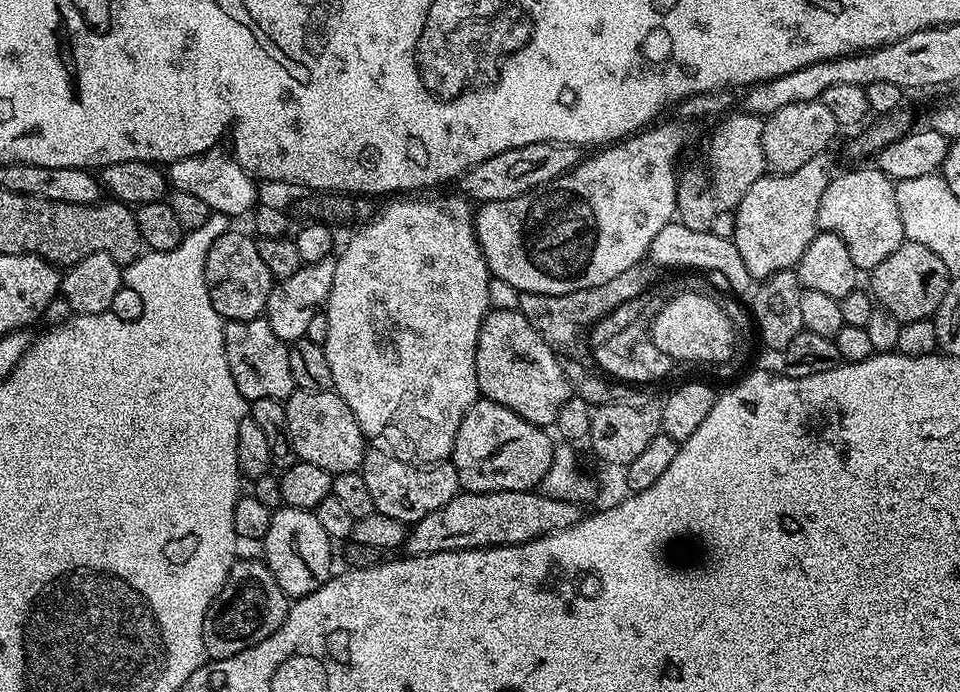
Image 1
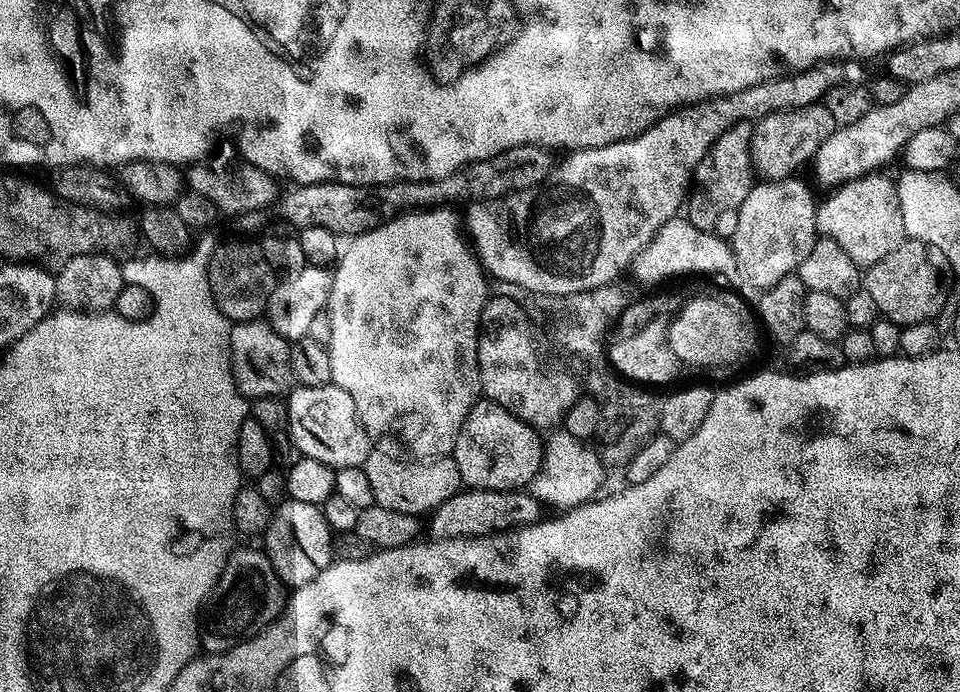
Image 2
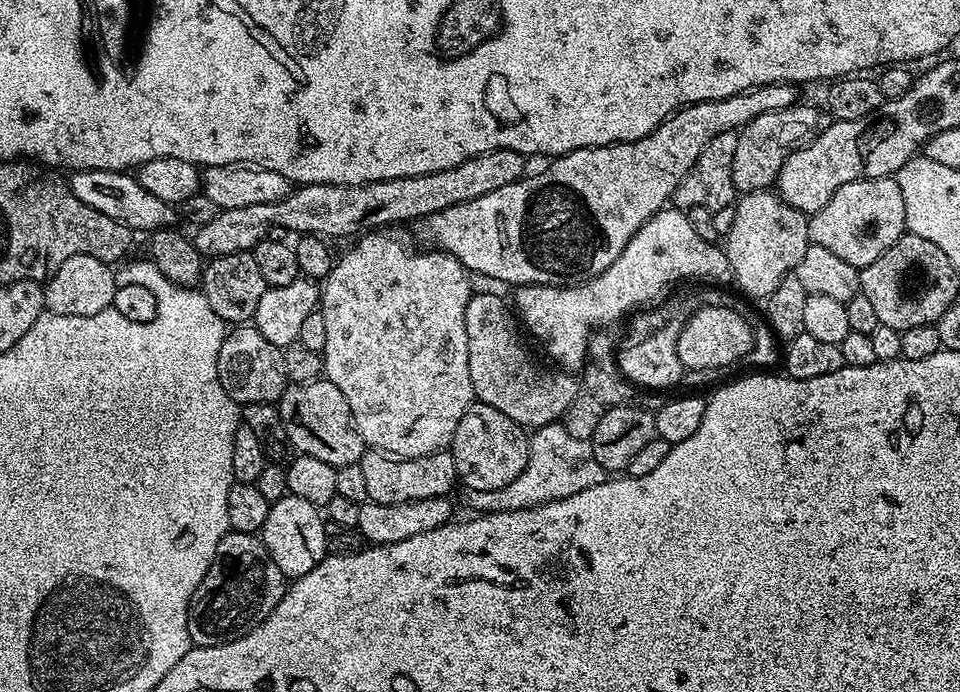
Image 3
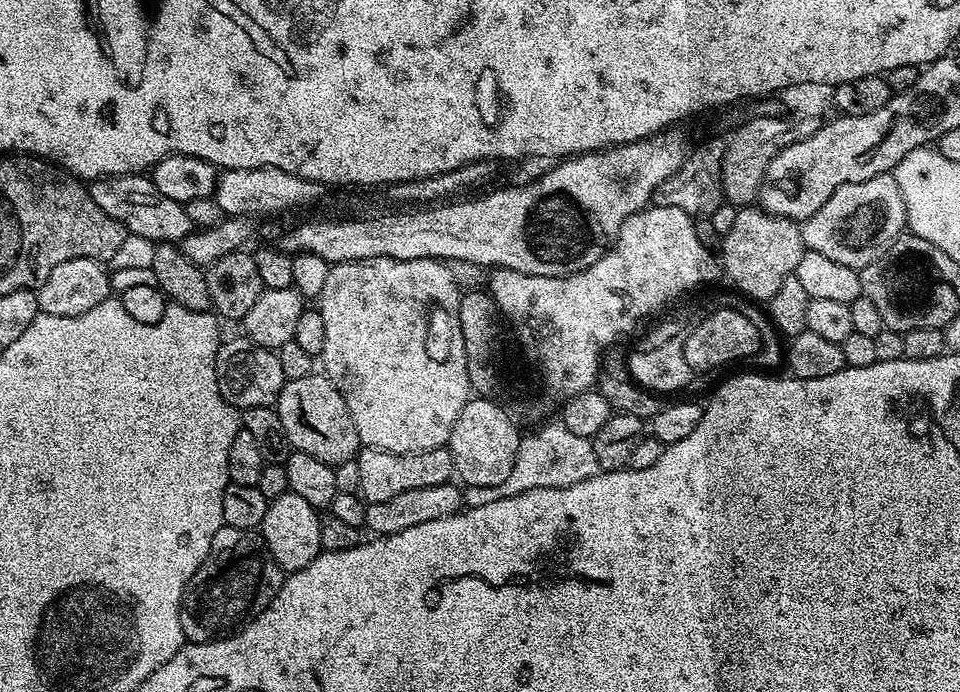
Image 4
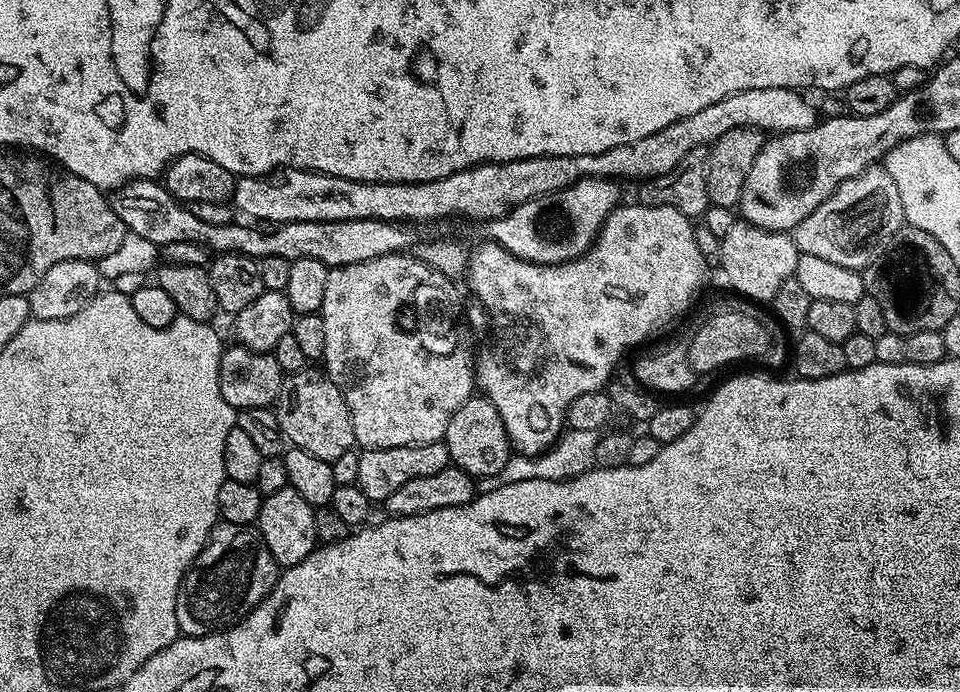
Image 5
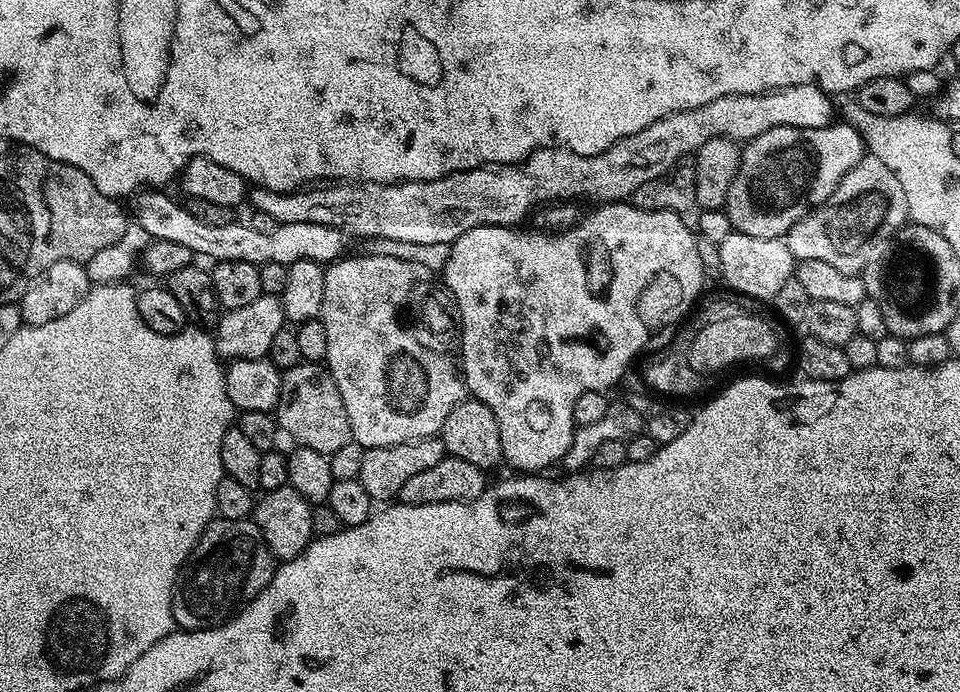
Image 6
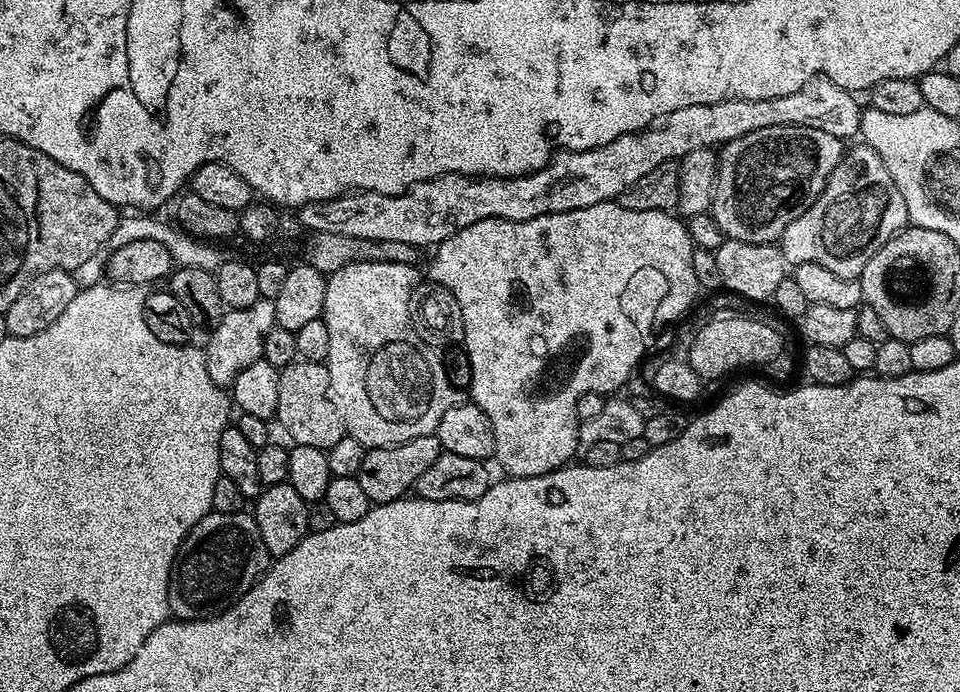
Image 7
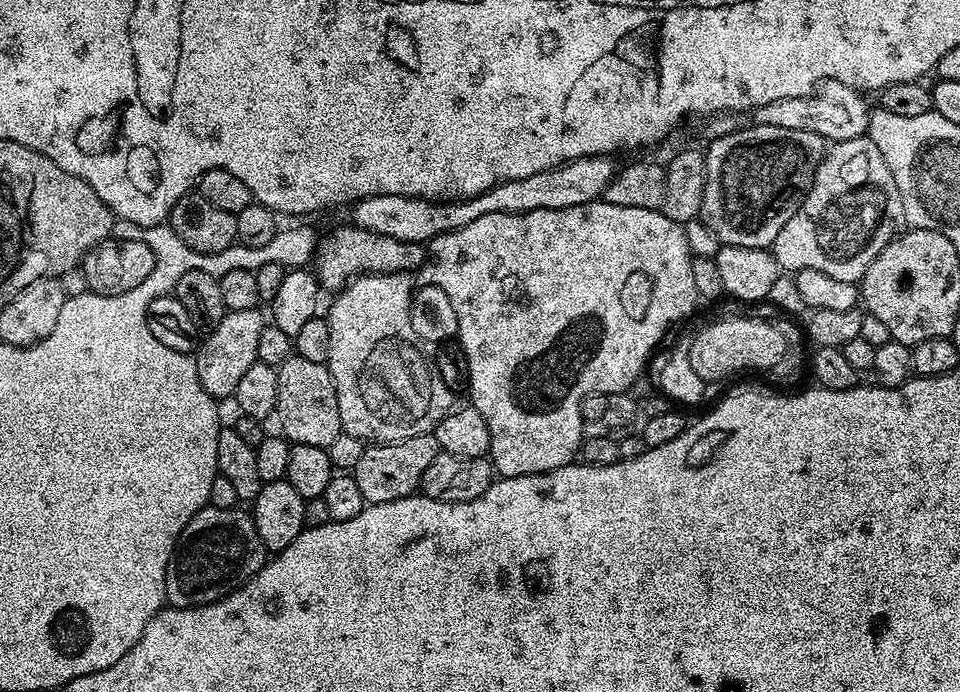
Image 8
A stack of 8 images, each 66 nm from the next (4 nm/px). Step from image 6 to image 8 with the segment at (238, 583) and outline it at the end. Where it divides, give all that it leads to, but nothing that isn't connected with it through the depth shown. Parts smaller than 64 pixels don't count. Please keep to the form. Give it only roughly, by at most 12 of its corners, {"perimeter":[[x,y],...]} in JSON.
{"perimeter":[[206,506],[182,530],[165,601],[197,608],[266,562],[239,507]]}

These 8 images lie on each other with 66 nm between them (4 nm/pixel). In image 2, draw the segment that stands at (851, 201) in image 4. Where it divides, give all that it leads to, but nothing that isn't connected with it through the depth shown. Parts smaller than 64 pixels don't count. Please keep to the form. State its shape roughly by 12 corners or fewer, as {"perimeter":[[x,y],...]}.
{"perimeter":[[860,176],[819,201],[817,233],[867,266],[905,239],[896,185]]}

